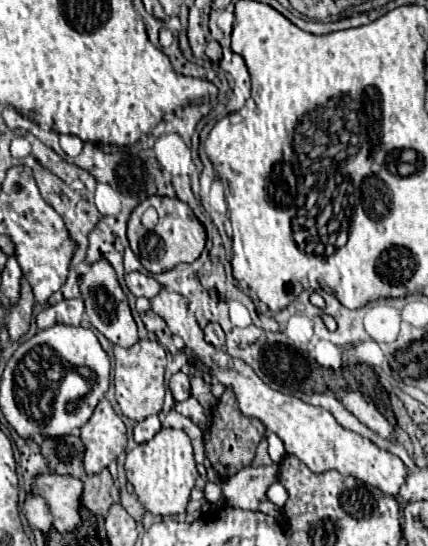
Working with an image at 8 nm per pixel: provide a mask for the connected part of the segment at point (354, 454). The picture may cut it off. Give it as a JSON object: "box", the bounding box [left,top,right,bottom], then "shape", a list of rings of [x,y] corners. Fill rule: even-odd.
{"box":[150,288,406,496],"shape":[[[162,288],[154,298],[150,298],[150,306],[168,324],[172,334],[178,334],[184,340],[184,344],[188,348],[192,348],[192,352],[204,364],[210,366],[212,376],[216,376],[224,386],[234,388],[242,414],[262,420],[270,432],[280,436],[288,454],[298,456],[316,474],[322,474],[328,470],[338,470],[344,476],[354,476],[366,484],[378,486],[384,494],[398,496],[398,490],[406,478],[406,468],[398,456],[378,448],[372,440],[342,428],[336,422],[336,418],[330,412],[326,412],[324,408],[306,404],[296,396],[272,390],[256,376],[256,372],[244,360],[236,360],[236,358],[228,356],[226,352],[216,350],[212,344],[208,344],[204,340],[204,332],[200,330],[194,314],[190,314],[188,306],[182,304],[182,298],[178,292],[174,292],[170,288]]]}

